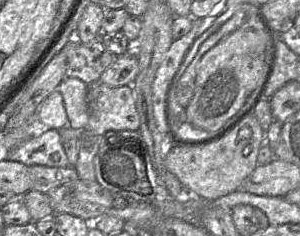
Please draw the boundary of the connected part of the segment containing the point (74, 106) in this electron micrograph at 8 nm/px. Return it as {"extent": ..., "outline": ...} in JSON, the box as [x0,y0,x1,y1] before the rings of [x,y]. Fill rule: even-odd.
{"extent":[58,77,88,130],"outline":[[[65,77],[58,85],[68,117],[68,126],[84,130],[88,123],[88,84],[74,77]]]}

